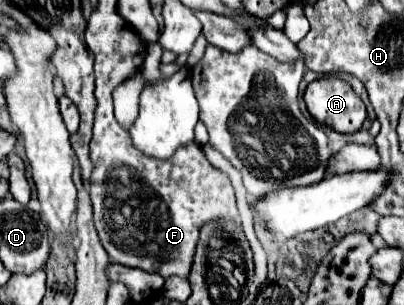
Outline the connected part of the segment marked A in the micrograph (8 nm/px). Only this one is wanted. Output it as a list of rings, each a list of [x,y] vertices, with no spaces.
[[[325,75],[309,83],[303,99],[307,111],[317,123],[327,125],[339,133],[355,133],[367,119],[361,97],[347,81],[335,75]]]

